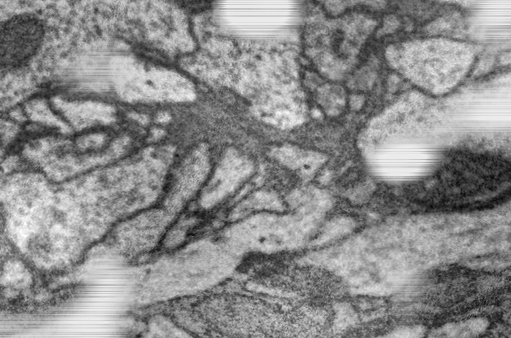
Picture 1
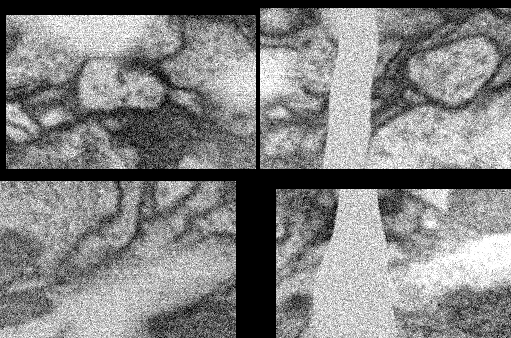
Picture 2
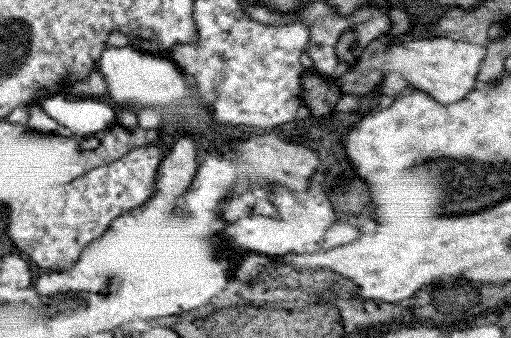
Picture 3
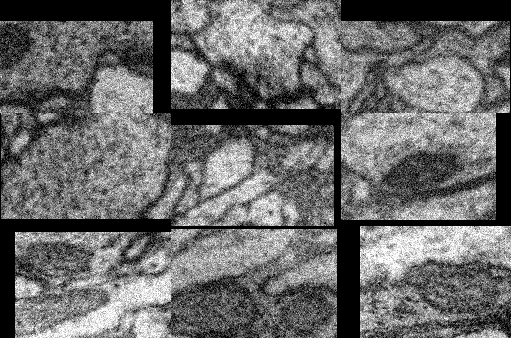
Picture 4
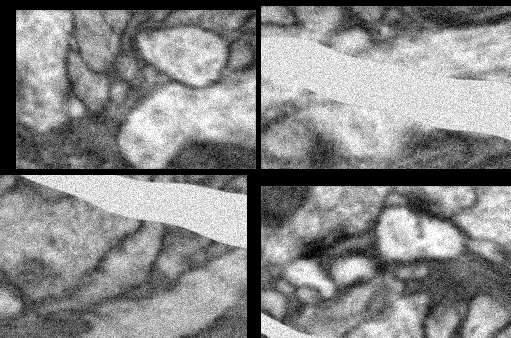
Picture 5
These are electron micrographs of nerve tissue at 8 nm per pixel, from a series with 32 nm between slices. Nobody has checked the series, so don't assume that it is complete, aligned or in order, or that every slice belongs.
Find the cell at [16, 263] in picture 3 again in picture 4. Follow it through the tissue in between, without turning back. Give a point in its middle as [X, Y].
[23, 288]

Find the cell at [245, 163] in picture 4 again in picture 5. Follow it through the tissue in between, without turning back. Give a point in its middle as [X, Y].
[487, 316]

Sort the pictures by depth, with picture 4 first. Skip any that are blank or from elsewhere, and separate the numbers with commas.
4, 2, 5, 1, 3

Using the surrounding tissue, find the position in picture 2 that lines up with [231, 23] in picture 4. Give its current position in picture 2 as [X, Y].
[206, 51]

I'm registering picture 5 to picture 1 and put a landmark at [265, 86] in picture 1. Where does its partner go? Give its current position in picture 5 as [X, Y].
[31, 69]

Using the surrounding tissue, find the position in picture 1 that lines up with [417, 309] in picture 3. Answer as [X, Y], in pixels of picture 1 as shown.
[408, 304]

